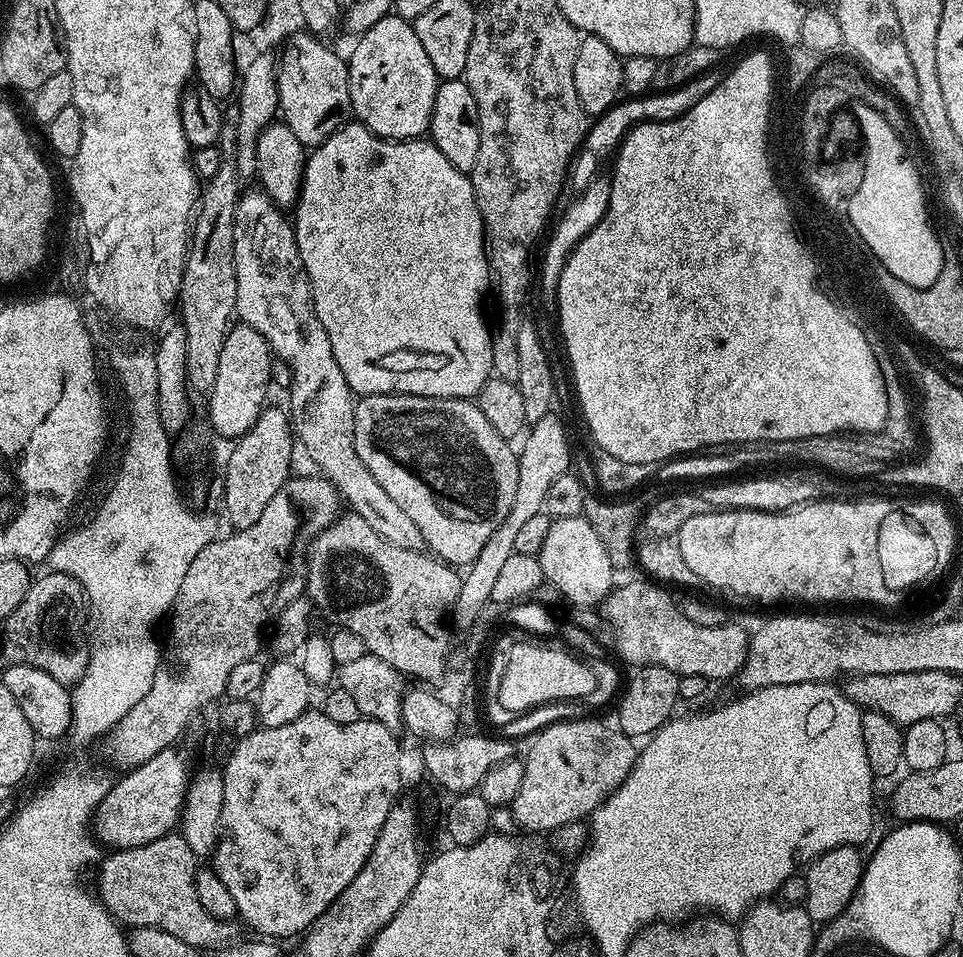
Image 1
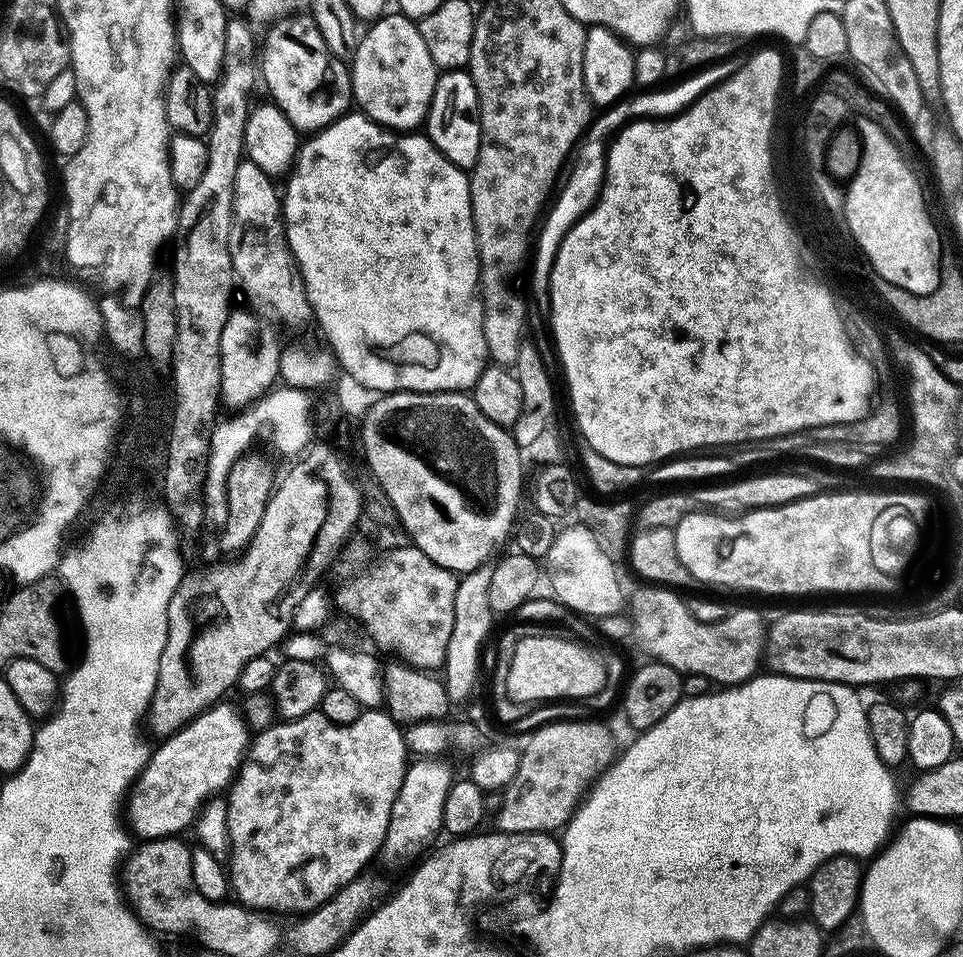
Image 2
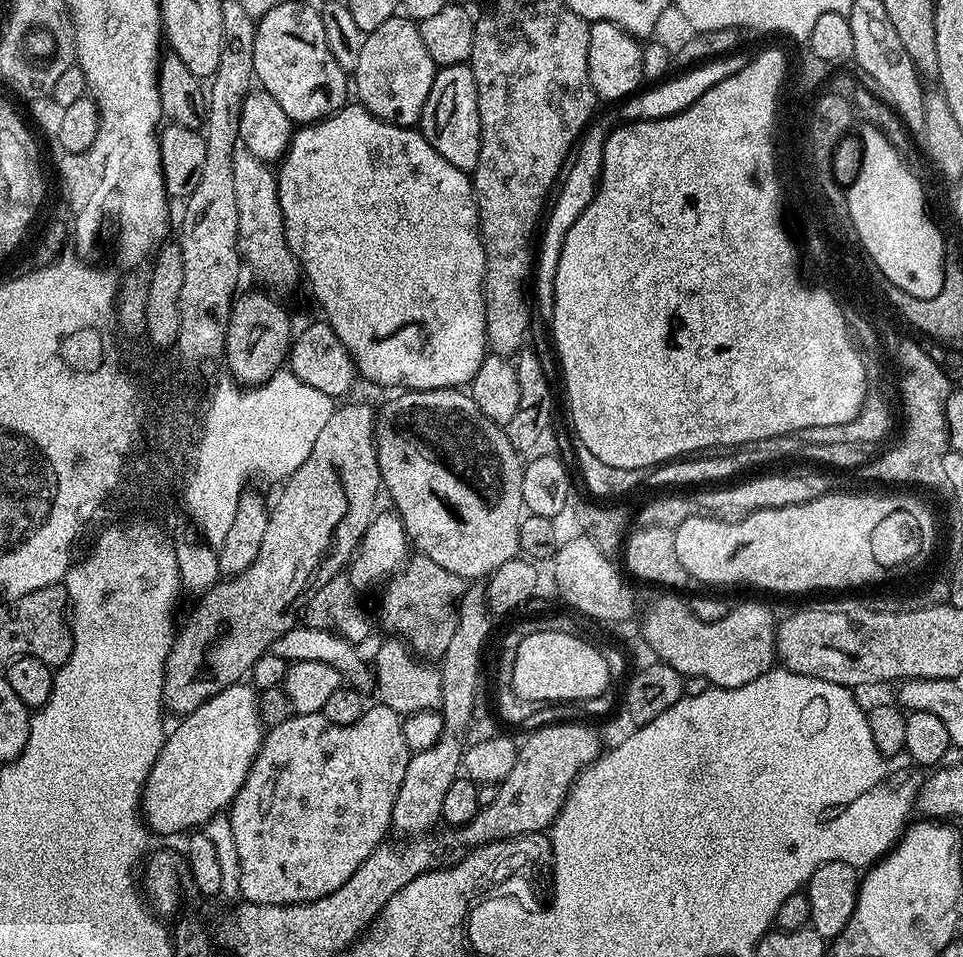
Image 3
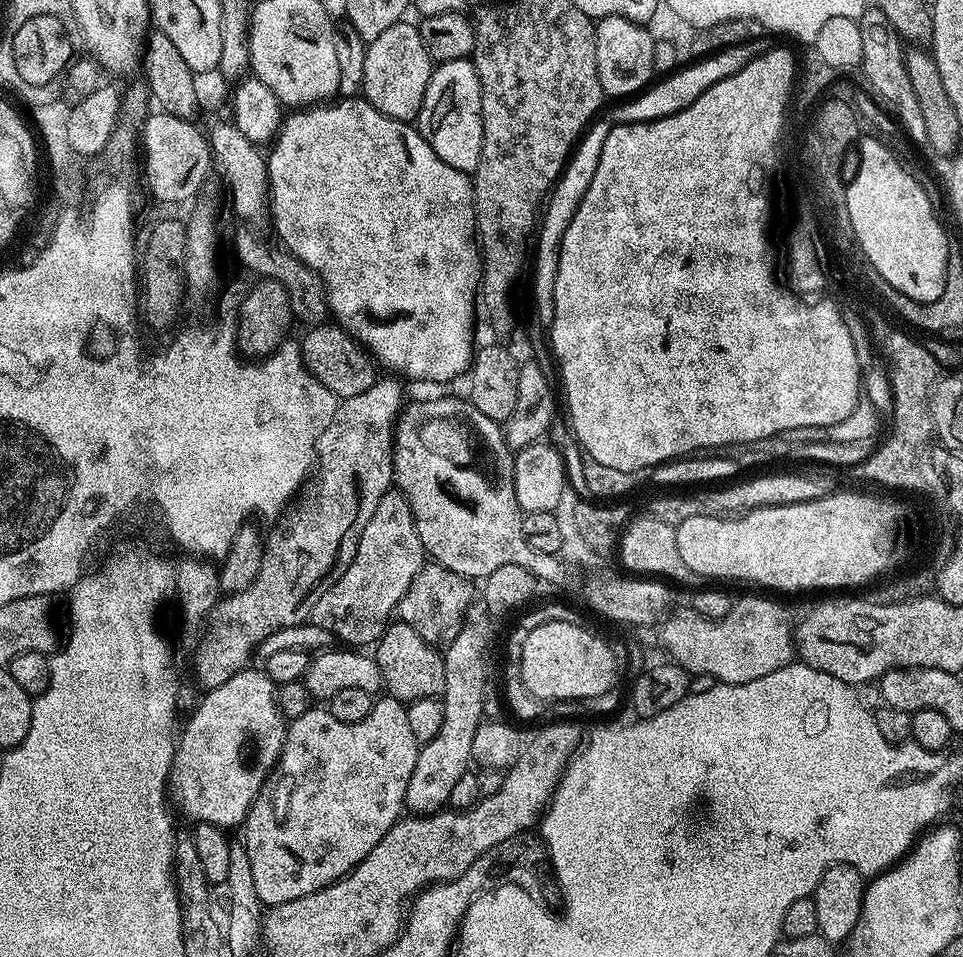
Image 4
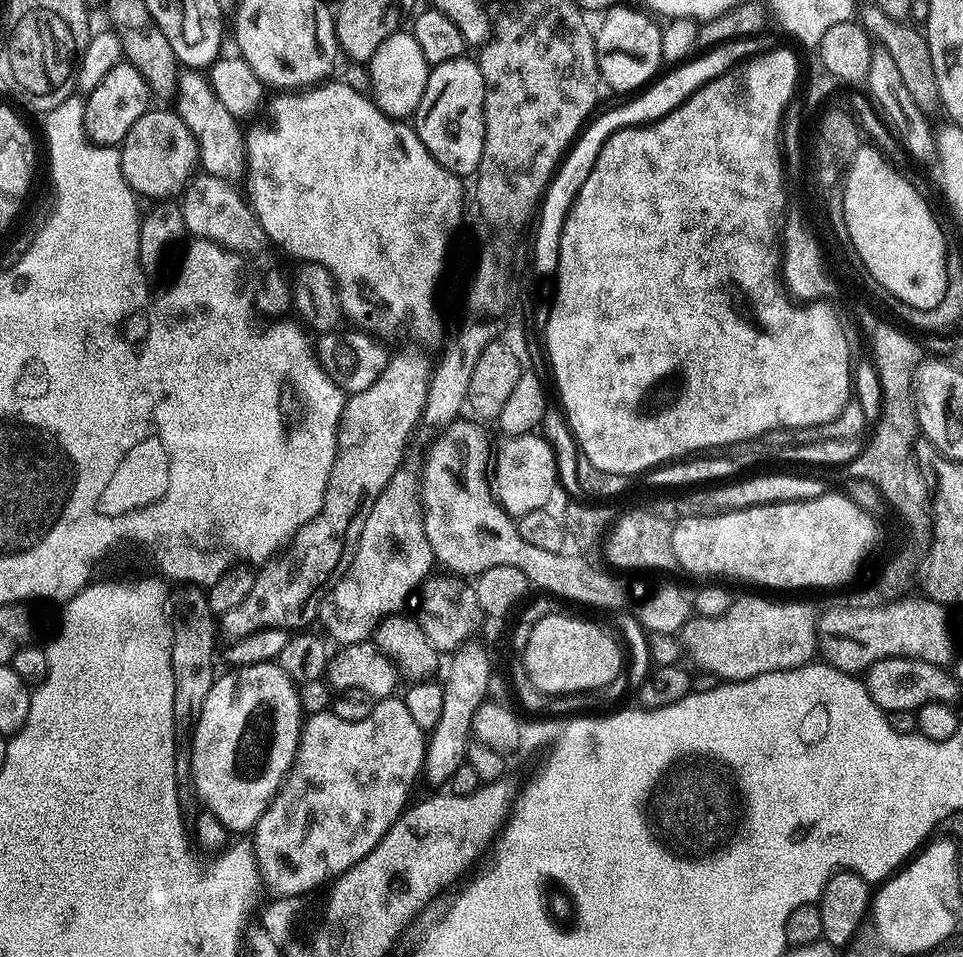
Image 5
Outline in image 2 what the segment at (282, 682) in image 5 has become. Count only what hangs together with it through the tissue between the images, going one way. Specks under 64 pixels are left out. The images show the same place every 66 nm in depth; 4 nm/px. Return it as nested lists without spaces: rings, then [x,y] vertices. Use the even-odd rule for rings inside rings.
[[[221,702],[196,716],[185,728],[177,730],[173,736],[159,741],[160,749],[148,757],[148,764],[140,771],[131,785],[126,797],[126,824],[141,841],[176,838],[183,828],[191,829],[205,800],[213,794],[220,794],[231,785],[235,775],[240,771],[242,761],[250,747],[250,733],[243,715]]]

